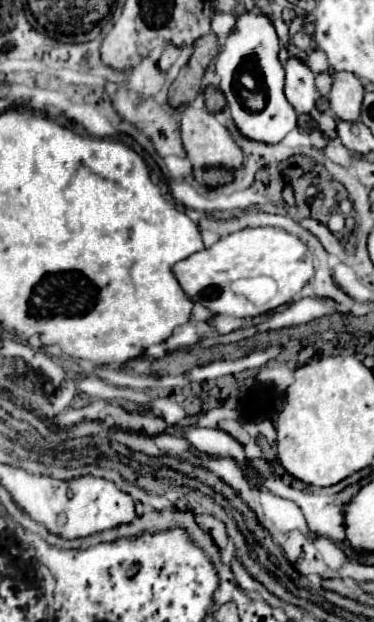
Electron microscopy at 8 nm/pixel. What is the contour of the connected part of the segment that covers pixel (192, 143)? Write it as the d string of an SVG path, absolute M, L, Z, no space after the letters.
M187 107L181 113L181 137L183 137L183 147L187 151L187 157L193 163L193 167L197 167L197 169L199 167L213 167L213 165L225 165L225 167L231 167L231 169L241 167L241 161L243 161L241 149L233 141L227 127L221 125L215 119L215 115L209 113L207 109Z

